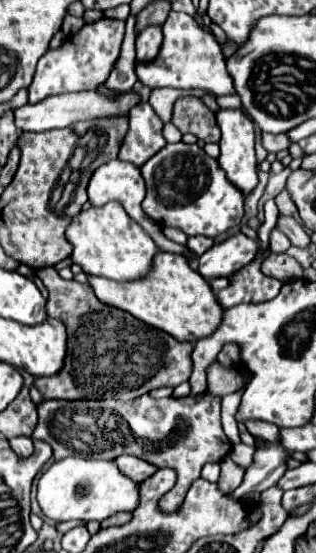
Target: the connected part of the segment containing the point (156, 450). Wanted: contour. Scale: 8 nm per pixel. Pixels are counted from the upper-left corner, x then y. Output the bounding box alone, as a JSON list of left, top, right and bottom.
[33,392,231,512]

